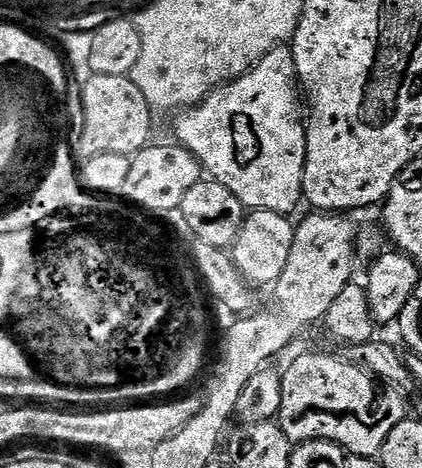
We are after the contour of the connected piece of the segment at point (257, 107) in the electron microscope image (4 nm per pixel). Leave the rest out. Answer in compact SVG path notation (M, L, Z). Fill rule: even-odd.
M292 47L273 48L256 66L228 84L214 88L200 104L184 109L177 118L176 143L195 154L202 169L227 186L245 209L293 214L297 203L302 203L307 116L303 111L303 89L297 79Z

